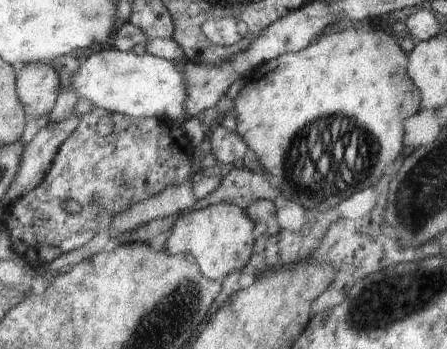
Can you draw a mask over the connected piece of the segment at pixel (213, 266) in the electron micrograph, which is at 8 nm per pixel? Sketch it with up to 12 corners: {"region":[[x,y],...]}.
{"region":[[237,205],[191,209],[165,251],[222,282],[249,263],[254,223]]}

